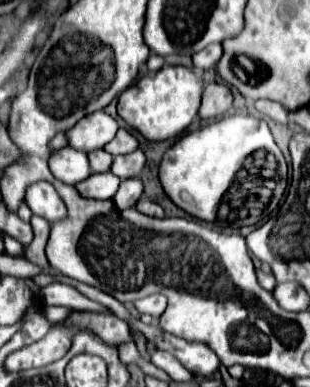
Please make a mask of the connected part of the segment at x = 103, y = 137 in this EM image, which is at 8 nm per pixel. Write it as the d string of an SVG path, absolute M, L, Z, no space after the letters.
M95 111L93 115L81 119L81 123L75 123L65 135L67 143L73 149L89 153L95 149L103 149L115 137L117 129L119 125L111 115L107 115L105 111Z

